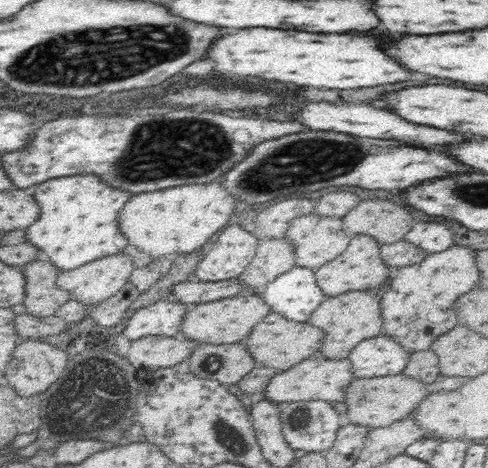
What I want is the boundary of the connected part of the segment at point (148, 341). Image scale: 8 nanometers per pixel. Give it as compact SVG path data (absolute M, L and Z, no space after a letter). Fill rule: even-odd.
M146 336L131 343L126 357L136 369L170 368L189 358L198 345L198 341L183 336Z

